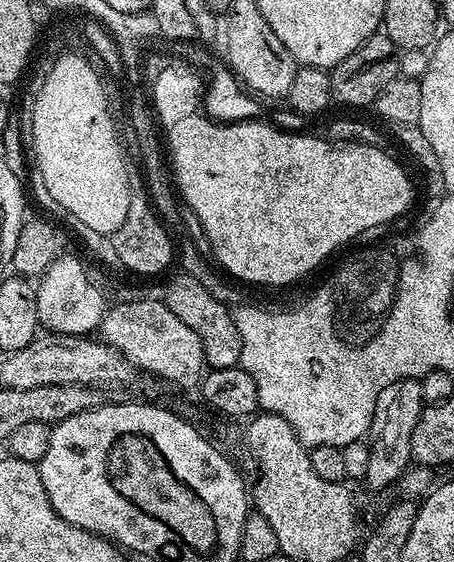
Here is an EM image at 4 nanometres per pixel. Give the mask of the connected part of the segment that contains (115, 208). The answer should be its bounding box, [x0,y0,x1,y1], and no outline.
[31,58,131,237]

